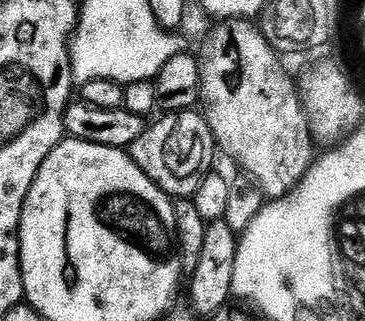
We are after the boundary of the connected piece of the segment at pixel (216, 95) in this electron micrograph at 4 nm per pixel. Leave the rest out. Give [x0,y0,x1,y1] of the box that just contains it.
[199,19,315,197]

